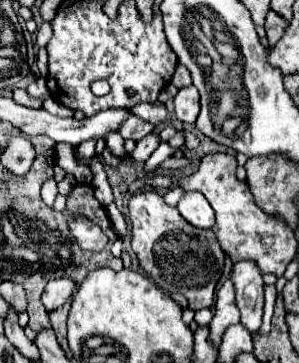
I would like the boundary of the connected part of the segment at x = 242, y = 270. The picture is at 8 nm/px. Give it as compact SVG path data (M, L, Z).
M239 261L235 267L235 295L241 311L241 323L251 331L259 331L263 315L263 279L255 261Z

